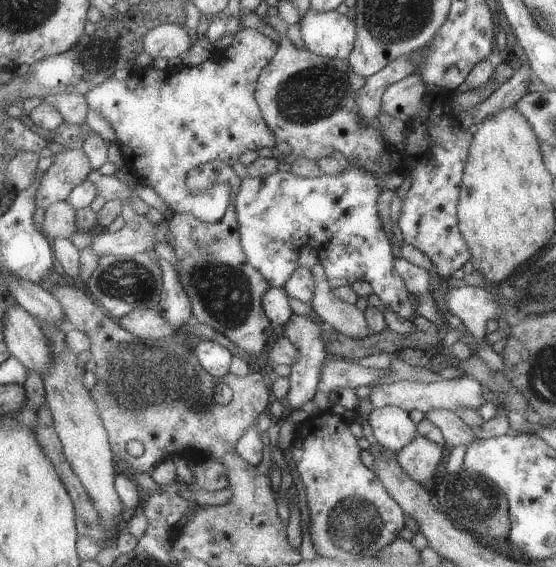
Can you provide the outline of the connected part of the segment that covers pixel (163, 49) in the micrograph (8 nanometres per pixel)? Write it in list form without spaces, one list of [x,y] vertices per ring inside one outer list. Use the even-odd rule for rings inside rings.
[[[163,23],[147,33],[144,50],[154,58],[181,57],[193,46],[191,30],[186,25]]]

